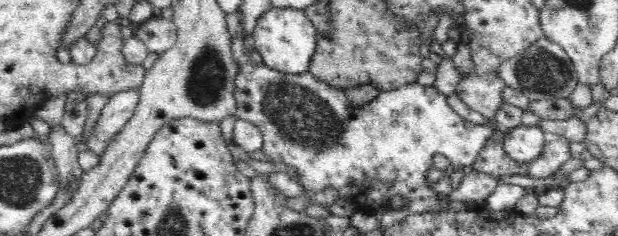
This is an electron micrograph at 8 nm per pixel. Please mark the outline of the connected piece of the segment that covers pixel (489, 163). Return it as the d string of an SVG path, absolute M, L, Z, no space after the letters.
M501 129L495 131L486 140L486 144L479 152L475 164L473 164L473 169L486 172L497 180L503 174L507 176L511 174L527 175L530 167L527 163L517 163L507 156L503 147L503 138L504 131Z

